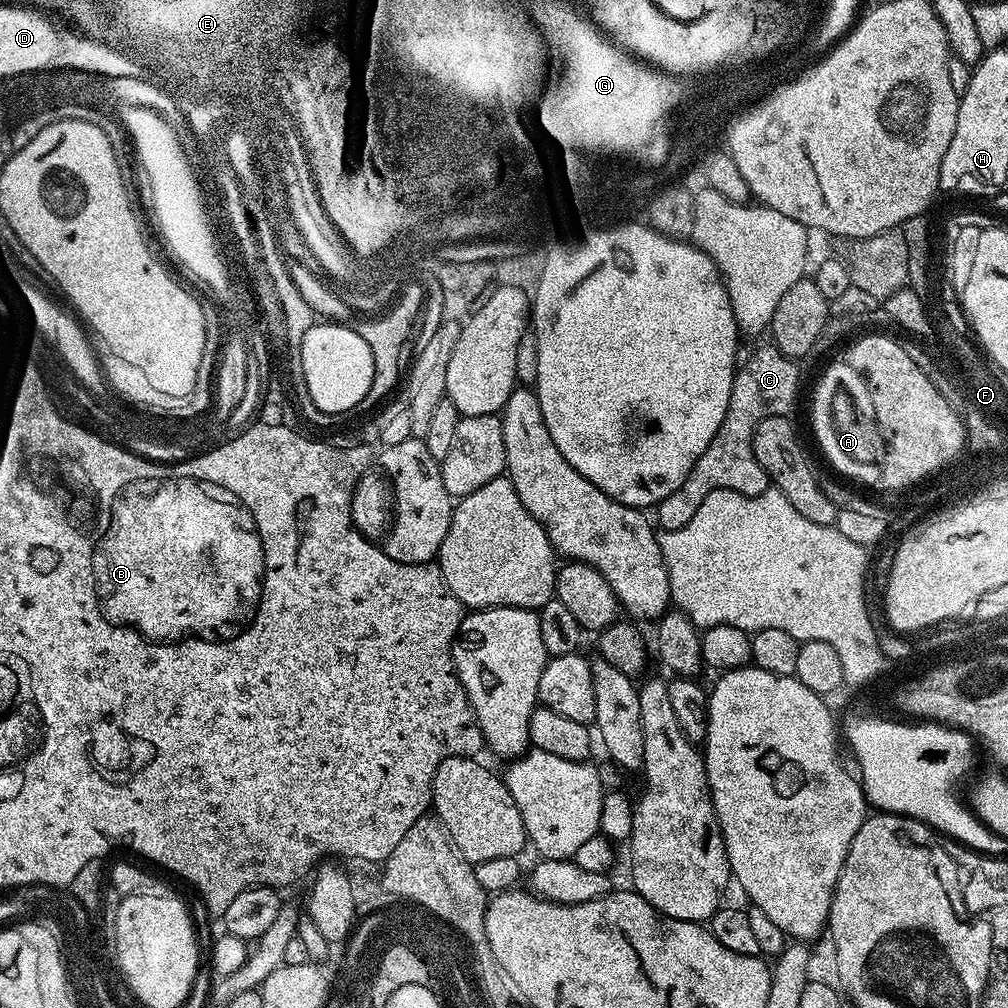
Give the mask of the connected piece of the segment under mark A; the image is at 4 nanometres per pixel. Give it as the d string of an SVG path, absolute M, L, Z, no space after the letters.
M847 361L830 365L821 376L812 396L812 428L823 454L836 471L864 484L878 484L881 481L884 452L873 410L871 388Z

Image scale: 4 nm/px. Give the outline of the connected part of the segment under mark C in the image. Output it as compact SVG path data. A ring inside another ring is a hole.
M774 346L767 347L758 349L745 364L743 361L737 367L734 386L730 390L730 406L726 410L726 418L722 418L722 426L718 426L718 434L714 434L714 442L710 442L710 446L706 446L706 454L694 462L694 470L690 470L686 482L682 482L682 486L661 504L655 505L654 520L663 531L686 526L694 510L702 506L702 498L706 498L706 494L715 488L757 496L770 487L766 470L762 470L762 466L758 466L758 458L754 458L754 430L758 422L766 418L791 413L791 408L796 404L796 395L800 392L800 368L793 357L784 356Z

